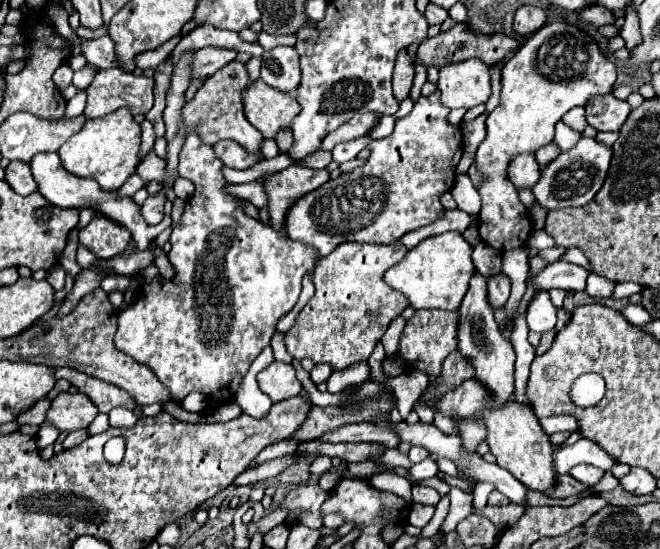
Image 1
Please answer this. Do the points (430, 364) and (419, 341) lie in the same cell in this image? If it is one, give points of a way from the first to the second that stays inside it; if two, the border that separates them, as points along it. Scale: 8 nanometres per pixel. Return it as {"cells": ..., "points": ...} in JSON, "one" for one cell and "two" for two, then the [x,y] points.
{"cells":"one","points":[[424,353]]}

